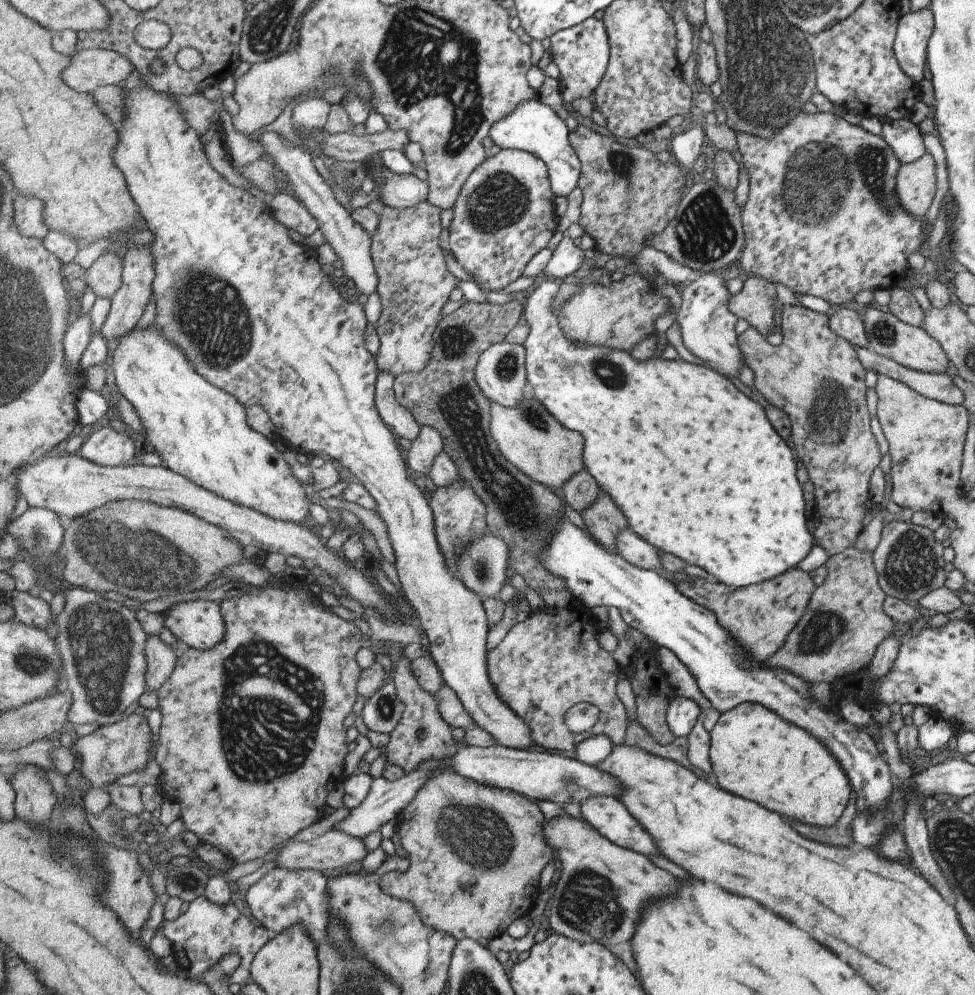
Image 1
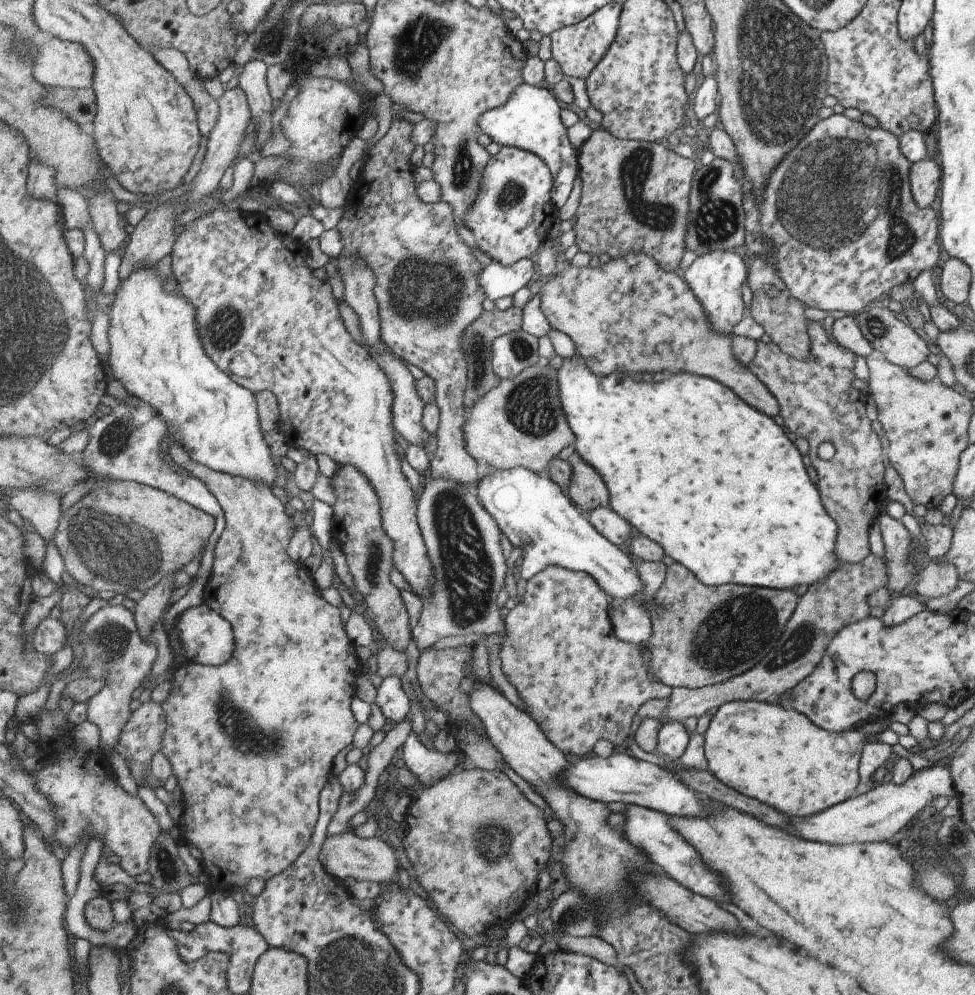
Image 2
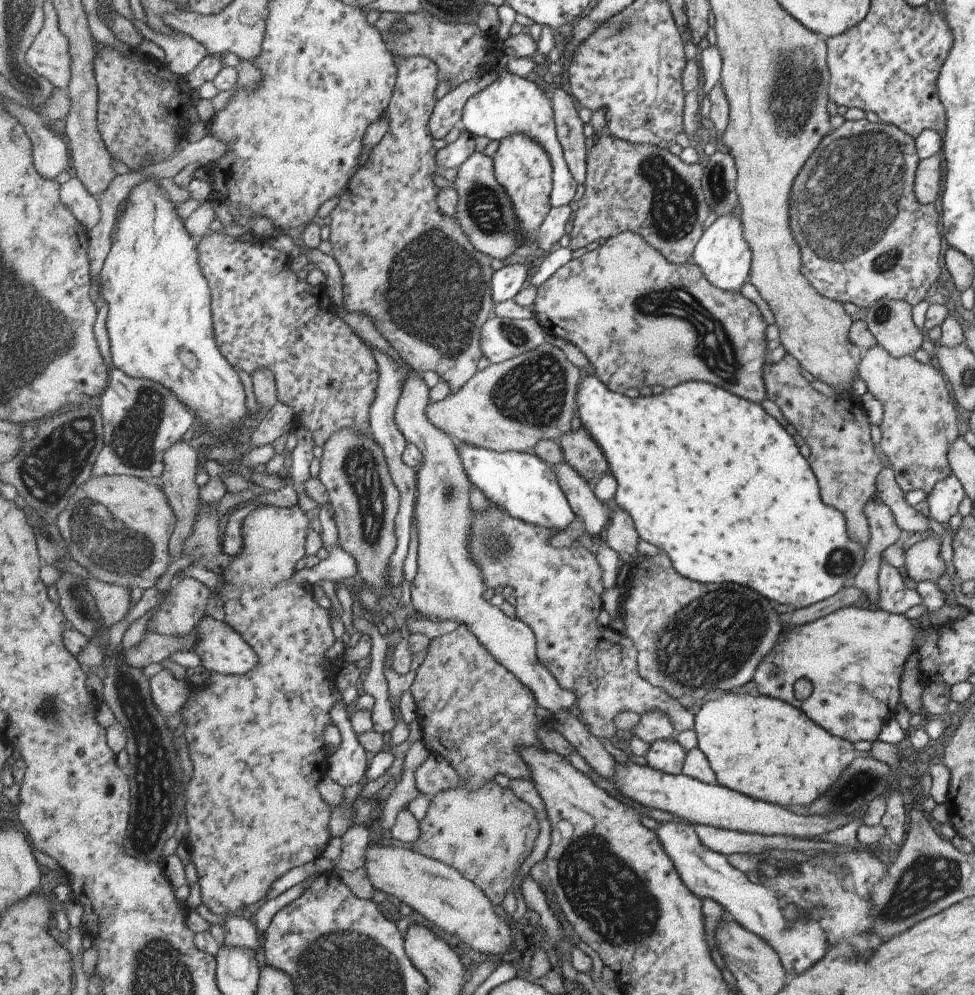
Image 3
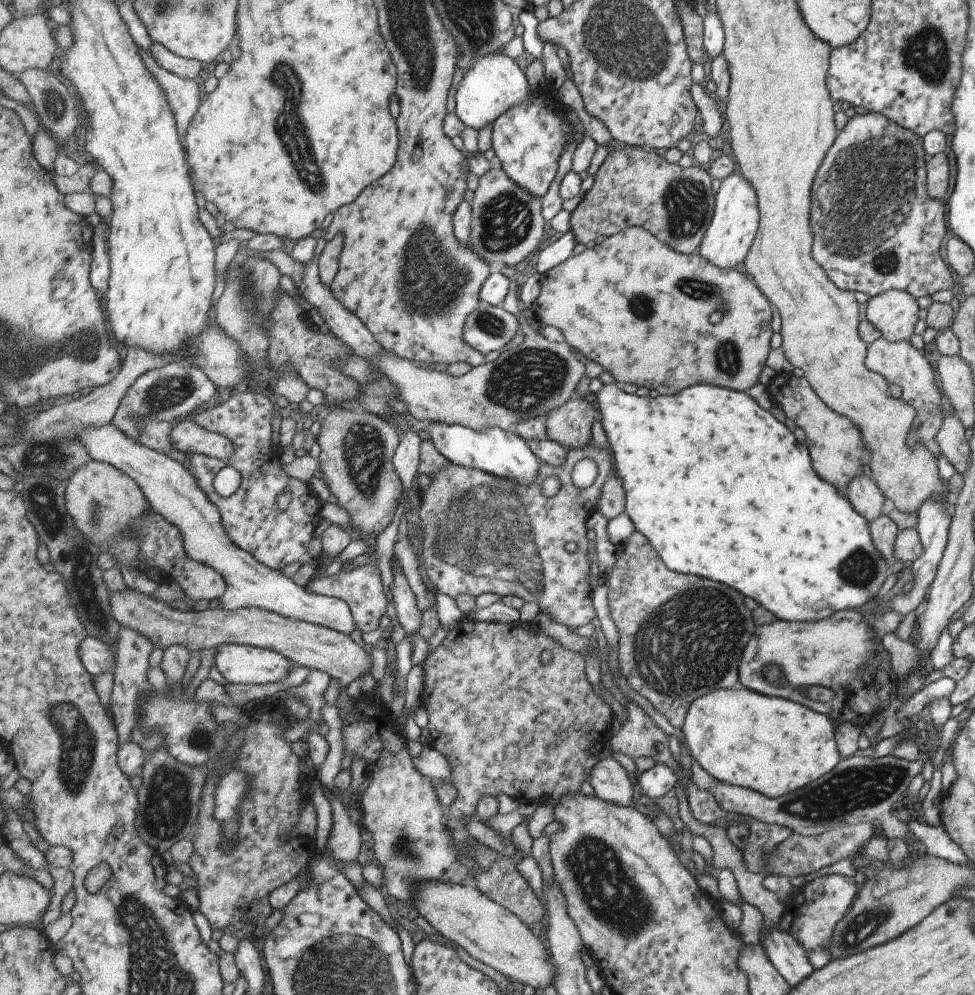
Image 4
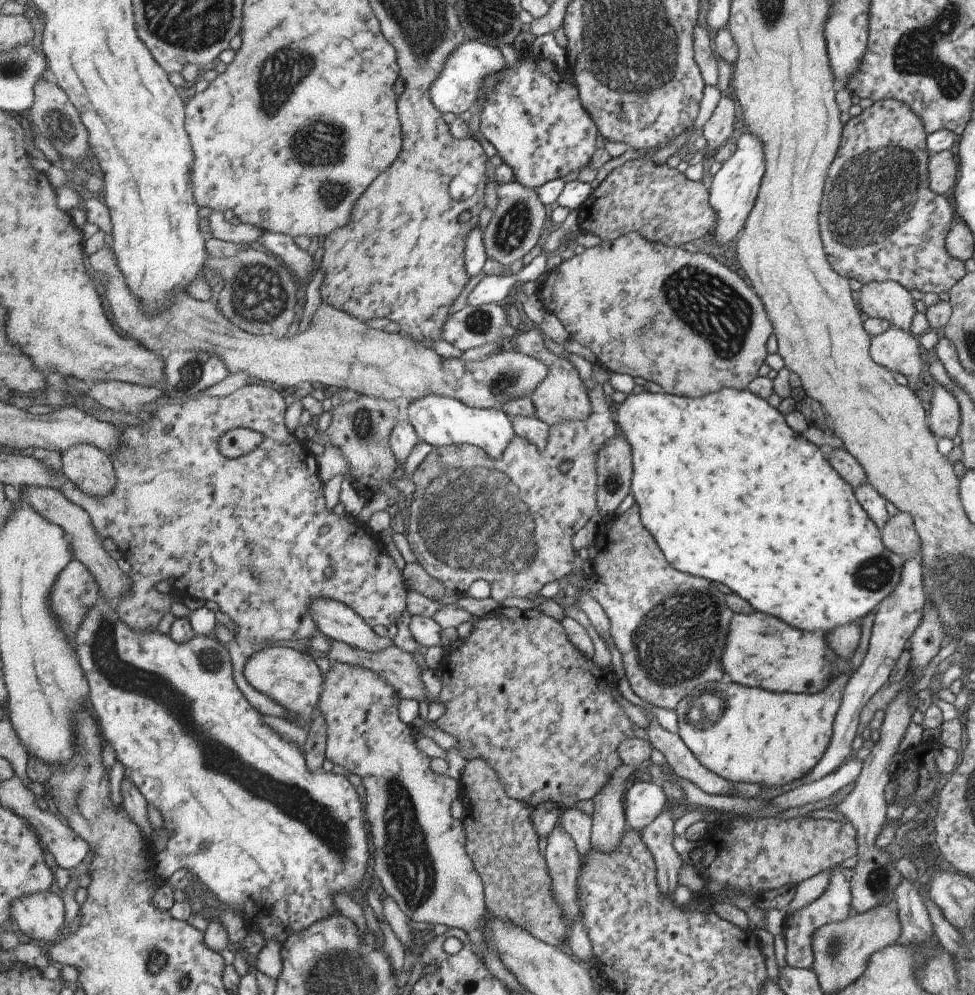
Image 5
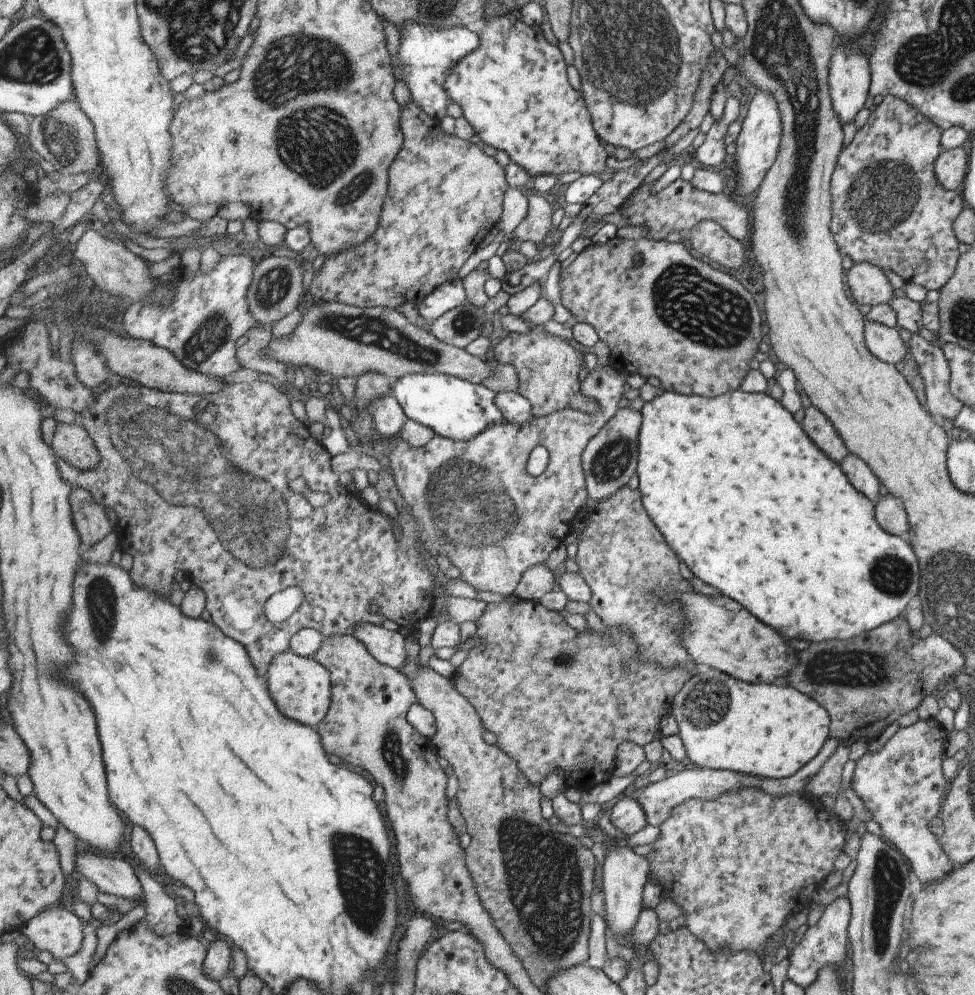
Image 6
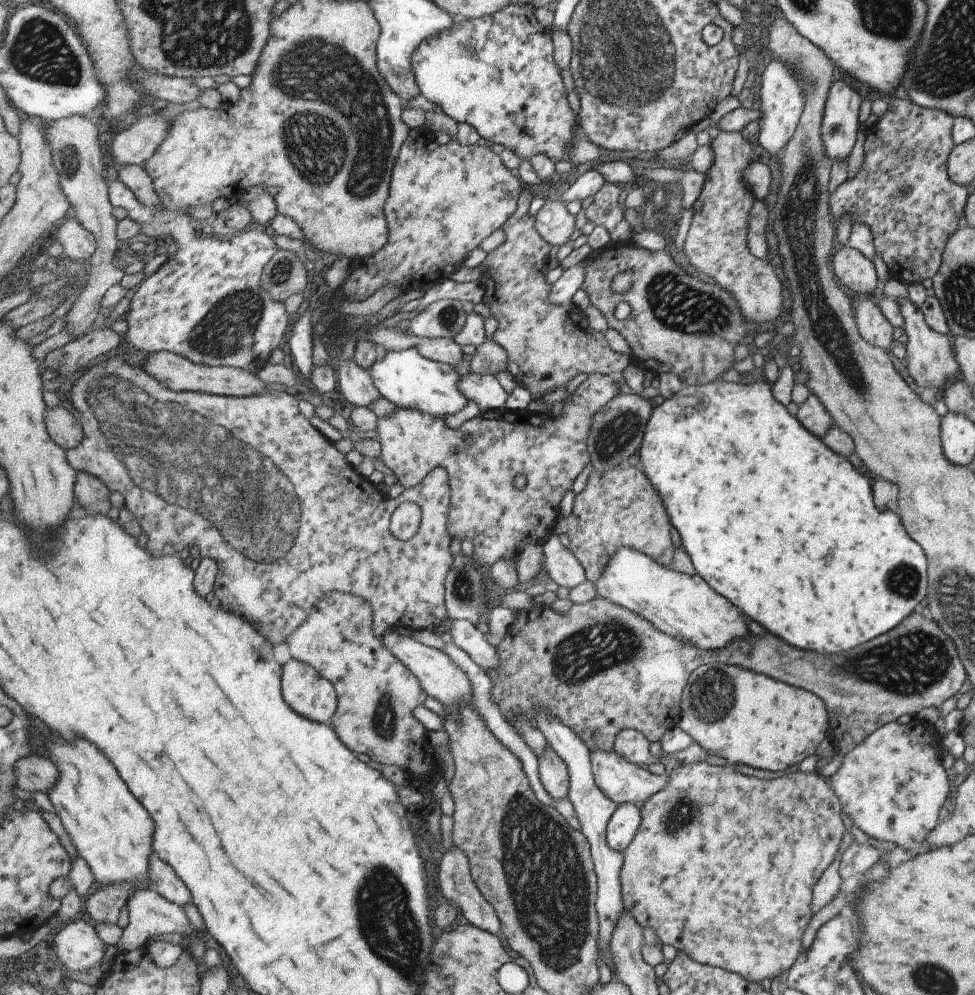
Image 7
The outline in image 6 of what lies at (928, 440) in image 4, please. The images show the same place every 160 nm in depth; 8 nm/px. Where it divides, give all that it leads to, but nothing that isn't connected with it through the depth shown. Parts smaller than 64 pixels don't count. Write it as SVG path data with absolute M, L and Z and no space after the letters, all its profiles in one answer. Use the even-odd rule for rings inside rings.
M865 320L863 334L865 346L875 358L893 365L908 357L908 346L894 328Z

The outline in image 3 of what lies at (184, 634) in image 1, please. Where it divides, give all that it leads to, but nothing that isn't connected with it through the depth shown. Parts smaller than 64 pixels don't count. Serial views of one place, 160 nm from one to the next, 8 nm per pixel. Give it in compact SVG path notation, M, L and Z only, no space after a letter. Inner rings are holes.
M204 616L198 623L199 638L194 652L200 657L202 666L210 672L243 676L249 674L259 664L259 654L247 643L247 640L236 630L231 630L224 620L217 620L213 616Z

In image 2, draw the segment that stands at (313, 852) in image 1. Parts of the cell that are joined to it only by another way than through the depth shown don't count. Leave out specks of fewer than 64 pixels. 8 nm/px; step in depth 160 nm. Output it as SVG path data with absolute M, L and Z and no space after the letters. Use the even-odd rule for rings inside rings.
M355 832L329 836L322 846L319 861L321 865L332 873L336 879L352 877L357 881L375 882L381 886L389 886L397 880L397 869L401 868L397 862L394 850L383 838L359 838Z

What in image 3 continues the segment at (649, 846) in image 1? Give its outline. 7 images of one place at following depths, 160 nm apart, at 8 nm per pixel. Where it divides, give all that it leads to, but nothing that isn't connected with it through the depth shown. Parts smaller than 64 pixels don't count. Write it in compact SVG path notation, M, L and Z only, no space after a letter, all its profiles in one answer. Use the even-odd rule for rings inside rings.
M663 822L660 828L657 826L652 832L655 832L659 844L663 846L665 855L671 860L685 887L697 898L715 900L725 912L729 912L729 916L735 922L739 922L739 926L767 940L767 944L777 952L787 974L797 974L801 970L807 970L825 954L825 940L821 940L821 928L817 928L817 922L809 918L805 926L795 926L789 930L779 914L773 892L769 892L759 884L749 882L747 876L741 874L737 868L733 868L723 854L703 846L691 824Z

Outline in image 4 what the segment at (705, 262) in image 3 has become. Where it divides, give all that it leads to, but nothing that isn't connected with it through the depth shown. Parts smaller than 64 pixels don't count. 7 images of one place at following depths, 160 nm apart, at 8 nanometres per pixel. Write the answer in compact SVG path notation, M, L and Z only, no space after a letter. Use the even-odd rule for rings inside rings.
M737 170L726 176L714 196L709 224L699 243L697 254L719 269L733 269L744 261L758 227L758 210L754 190Z

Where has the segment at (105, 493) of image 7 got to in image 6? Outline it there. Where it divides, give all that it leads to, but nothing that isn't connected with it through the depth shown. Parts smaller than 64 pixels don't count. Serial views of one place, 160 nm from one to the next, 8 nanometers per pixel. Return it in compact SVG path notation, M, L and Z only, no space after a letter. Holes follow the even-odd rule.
M73 489L71 495L71 504L73 504L73 520L77 524L79 536L85 544L99 544L106 536L113 532L113 528L119 524L111 524L109 516L105 513L107 510L104 505L99 503L87 489Z

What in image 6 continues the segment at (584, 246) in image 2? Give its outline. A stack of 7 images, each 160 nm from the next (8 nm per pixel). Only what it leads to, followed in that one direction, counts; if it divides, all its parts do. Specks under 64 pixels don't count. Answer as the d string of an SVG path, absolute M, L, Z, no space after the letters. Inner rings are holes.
M676 178L663 189L656 193L649 192L650 184L639 185L632 190L628 197L620 204L621 214L626 218L629 226L641 226L646 228L647 239L661 241L669 232L678 230L690 230L702 221L713 221L718 224L729 236L739 242L750 235L750 215L747 214L742 203L736 203L733 196L725 193L710 193L694 188L689 181Z

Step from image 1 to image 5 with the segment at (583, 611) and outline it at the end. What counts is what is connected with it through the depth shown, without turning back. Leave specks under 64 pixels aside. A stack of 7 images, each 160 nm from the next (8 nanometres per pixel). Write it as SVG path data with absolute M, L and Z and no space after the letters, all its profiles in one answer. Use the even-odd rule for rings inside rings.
M596 363L592 366L592 372L597 381L597 386L591 392L588 392L588 399L592 405L590 415L582 421L564 422L550 427L550 439L547 448L542 451L527 439L517 436L500 459L491 458L488 453L477 445L467 444L433 447L431 452L429 452L419 468L417 468L413 478L411 478L413 480L413 486L410 490L415 492L415 500L413 500L411 508L409 508L409 526L406 529L407 534L405 537L409 542L416 560L427 569L427 572L434 579L440 580L450 590L463 593L467 593L467 590L471 588L471 584L475 580L483 579L490 585L490 597L498 602L505 600L505 598L511 598L511 596L529 598L537 594L549 582L555 582L557 580L560 583L565 583L575 579L581 563L581 556L577 553L577 532L587 522L587 518L595 512L596 453L617 432L617 426L613 416L613 405L601 391L601 383L603 381L608 382L607 374L609 370L605 366L599 366ZM565 464L569 464L566 472L563 470Z

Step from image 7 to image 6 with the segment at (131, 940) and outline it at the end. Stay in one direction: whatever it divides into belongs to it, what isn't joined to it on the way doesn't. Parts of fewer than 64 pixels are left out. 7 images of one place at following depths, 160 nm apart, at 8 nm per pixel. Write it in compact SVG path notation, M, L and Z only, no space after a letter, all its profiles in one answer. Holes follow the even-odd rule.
M88 848L86 851L77 854L75 853L74 864L74 875L77 874L80 878L92 880L102 892L121 896L121 898L137 898L137 896L141 896L141 893L143 893L144 902L142 904L145 904L145 894L142 882L140 881L136 870L127 862L127 860L123 860L123 858L113 858L113 856L103 856L103 854L99 854L98 856Z

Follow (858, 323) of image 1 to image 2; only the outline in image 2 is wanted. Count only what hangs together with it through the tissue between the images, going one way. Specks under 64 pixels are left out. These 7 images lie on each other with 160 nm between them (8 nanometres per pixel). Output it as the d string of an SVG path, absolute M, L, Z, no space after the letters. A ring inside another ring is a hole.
M849 315L834 320L831 336L839 347L855 356L870 357L875 354L871 344L861 335L854 318Z

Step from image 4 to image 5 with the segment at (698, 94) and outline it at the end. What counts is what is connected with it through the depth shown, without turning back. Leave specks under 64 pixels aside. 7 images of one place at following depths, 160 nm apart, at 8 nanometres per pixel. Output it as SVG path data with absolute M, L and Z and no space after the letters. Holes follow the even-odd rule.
M720 96L710 117L702 126L702 135L706 140L706 153L717 150L733 130L735 122L735 102L730 96Z

